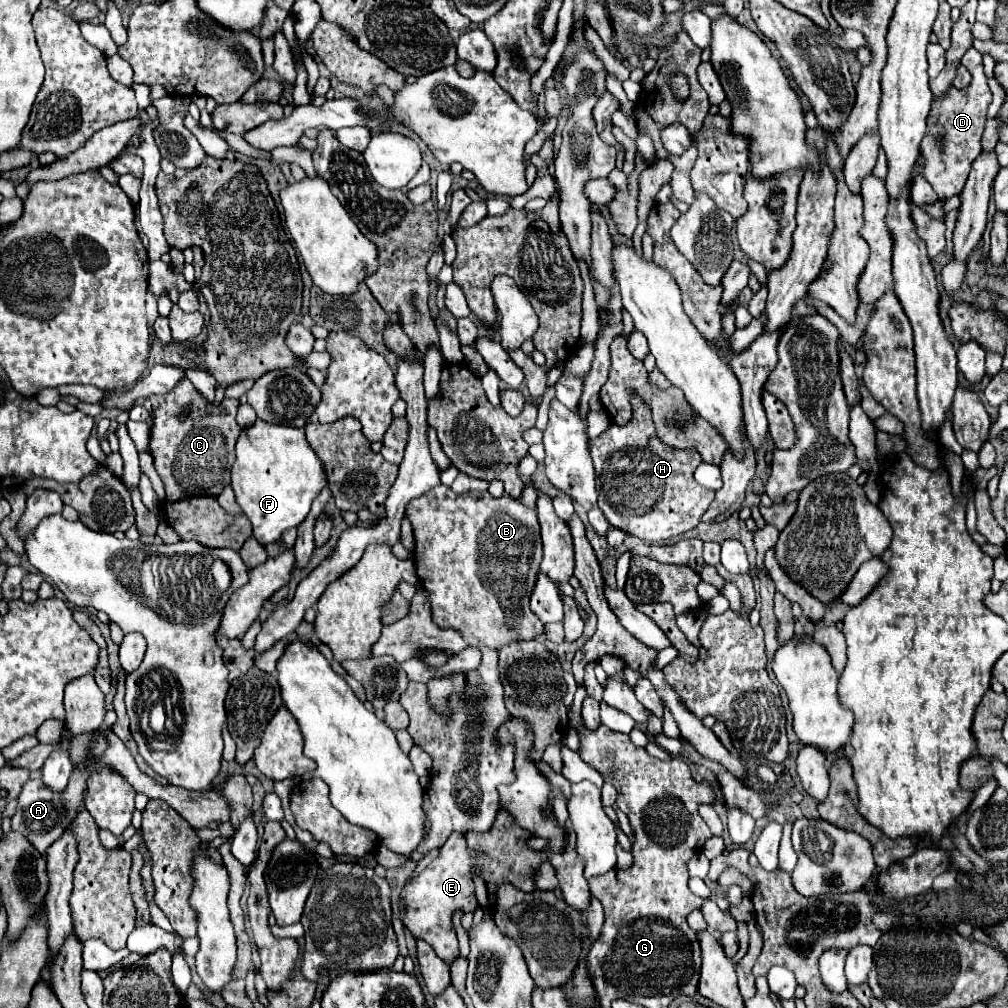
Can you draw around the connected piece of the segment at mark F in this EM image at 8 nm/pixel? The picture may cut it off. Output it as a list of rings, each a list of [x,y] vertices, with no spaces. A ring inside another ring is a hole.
[[[261,419],[241,431],[235,451],[237,459],[231,467],[231,487],[237,503],[253,523],[253,537],[263,545],[275,543],[283,531],[301,525],[309,515],[311,503],[327,485],[323,463],[309,447],[305,429],[263,423]]]

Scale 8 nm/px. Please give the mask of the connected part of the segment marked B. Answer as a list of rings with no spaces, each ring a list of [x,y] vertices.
[[[441,483],[411,499],[405,517],[413,525],[413,561],[417,577],[429,591],[433,621],[439,627],[457,629],[471,647],[483,643],[491,649],[505,647],[511,641],[535,639],[543,633],[543,623],[539,623],[539,619],[529,611],[529,595],[543,555],[535,509],[525,507],[521,499],[511,499],[507,493],[501,497],[493,497],[489,491],[467,491],[459,495]]]

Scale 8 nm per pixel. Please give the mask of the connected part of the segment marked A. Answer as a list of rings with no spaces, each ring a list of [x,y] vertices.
[[[77,767],[73,769],[73,775],[69,779],[69,787],[65,793],[53,793],[49,791],[41,779],[29,779],[17,799],[17,811],[11,817],[11,829],[21,833],[43,857],[45,851],[51,843],[55,843],[55,839],[59,839],[59,835],[67,829],[67,825],[71,823],[71,819],[75,819],[77,815],[77,807],[83,803],[83,791],[85,791],[85,779],[89,777],[91,769],[89,767]]]

